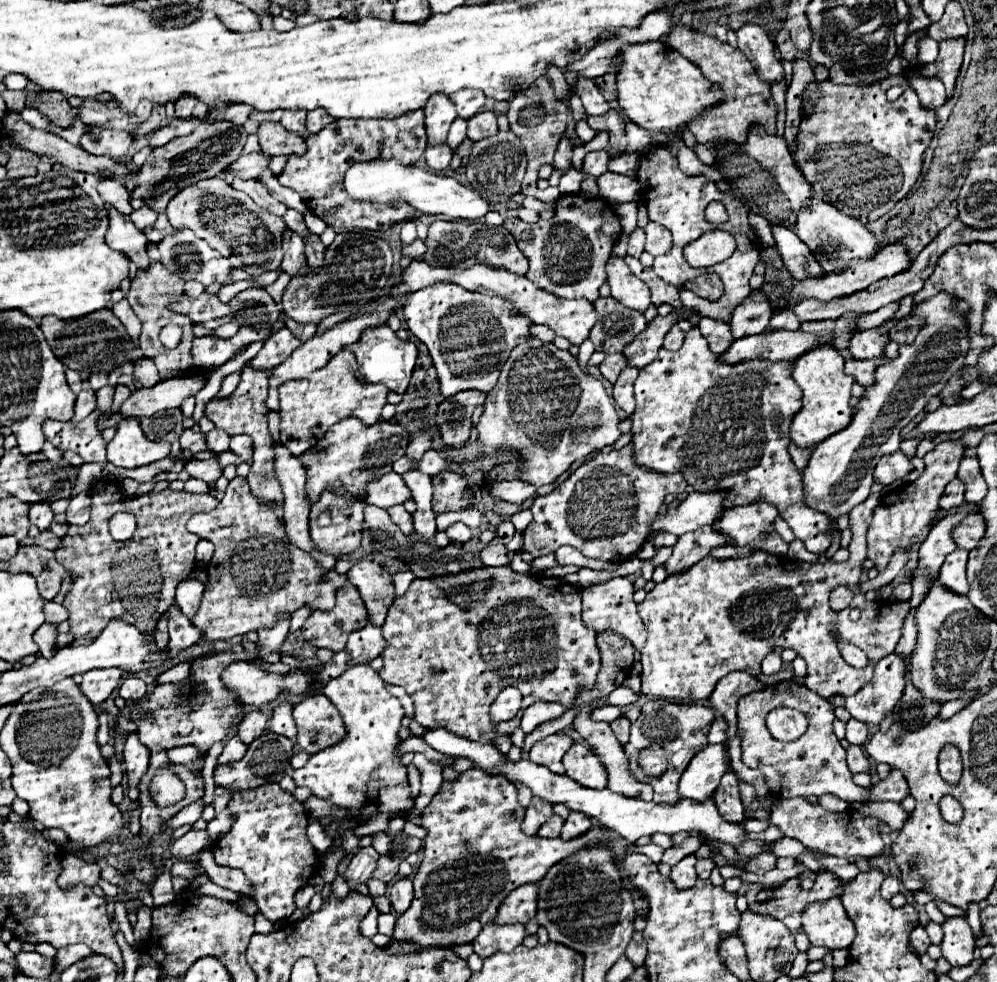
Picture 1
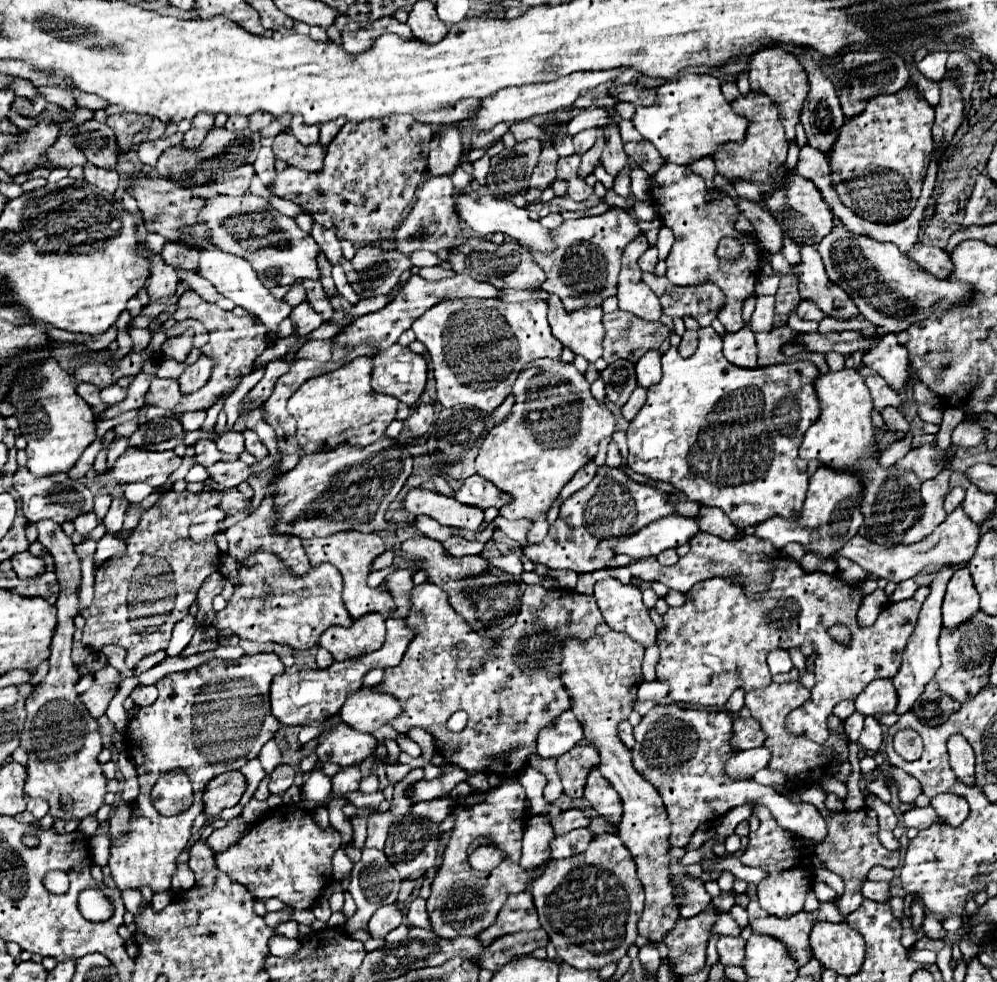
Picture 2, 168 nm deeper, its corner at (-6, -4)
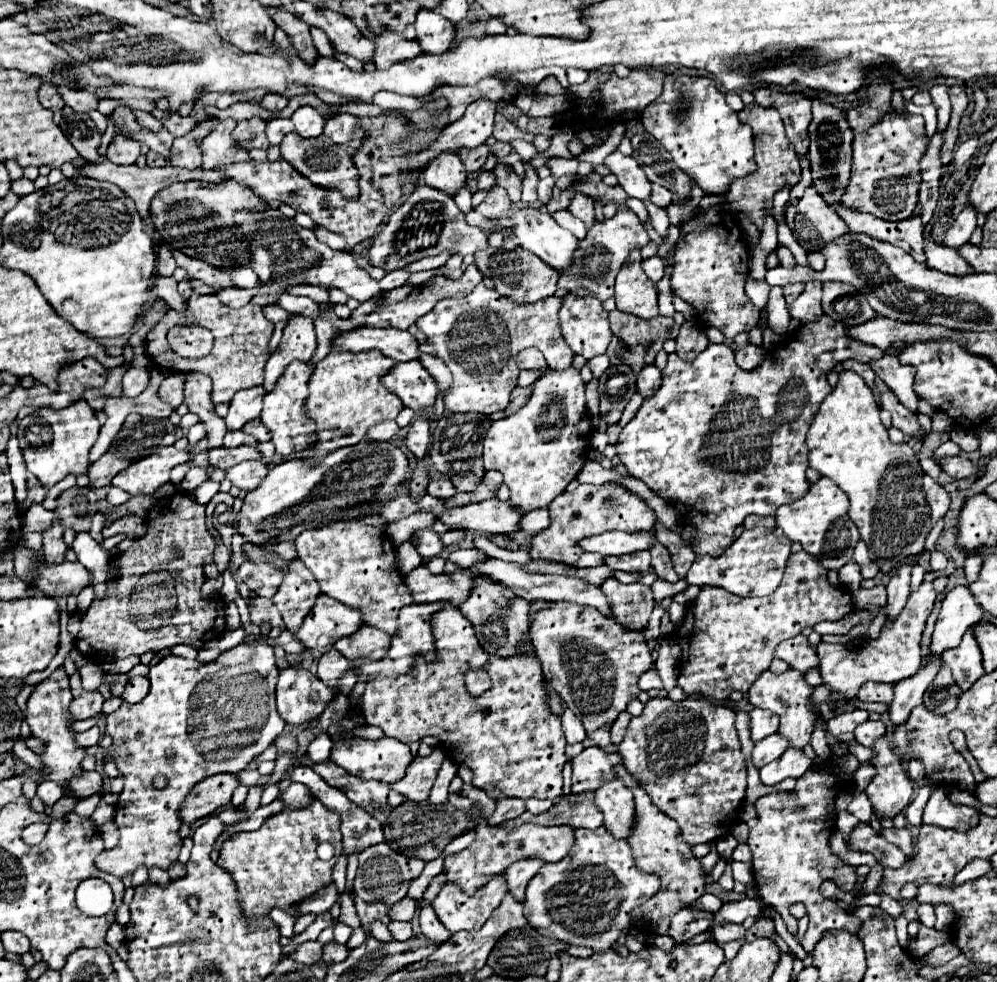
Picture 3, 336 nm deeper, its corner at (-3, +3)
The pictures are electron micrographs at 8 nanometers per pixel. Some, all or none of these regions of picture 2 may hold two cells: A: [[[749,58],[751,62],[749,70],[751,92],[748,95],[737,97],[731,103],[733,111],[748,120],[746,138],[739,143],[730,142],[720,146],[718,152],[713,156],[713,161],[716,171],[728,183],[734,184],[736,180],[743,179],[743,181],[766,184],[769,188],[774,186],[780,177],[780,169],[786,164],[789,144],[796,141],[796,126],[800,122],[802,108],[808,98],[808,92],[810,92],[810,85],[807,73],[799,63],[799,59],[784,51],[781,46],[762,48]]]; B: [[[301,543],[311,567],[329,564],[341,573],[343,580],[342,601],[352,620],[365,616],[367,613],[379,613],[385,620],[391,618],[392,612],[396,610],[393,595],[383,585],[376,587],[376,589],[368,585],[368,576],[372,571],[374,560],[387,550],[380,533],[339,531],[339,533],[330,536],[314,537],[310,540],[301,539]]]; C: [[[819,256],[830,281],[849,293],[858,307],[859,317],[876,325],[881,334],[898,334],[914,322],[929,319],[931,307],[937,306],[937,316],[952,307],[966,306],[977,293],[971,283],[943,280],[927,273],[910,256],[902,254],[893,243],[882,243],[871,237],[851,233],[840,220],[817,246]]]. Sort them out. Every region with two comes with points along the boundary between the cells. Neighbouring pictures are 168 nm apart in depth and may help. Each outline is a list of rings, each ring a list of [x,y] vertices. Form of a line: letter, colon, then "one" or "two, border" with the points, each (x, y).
A: two, border (751, 92), (765, 94), (777, 107), (784, 136), (789, 143)
B: one
C: one

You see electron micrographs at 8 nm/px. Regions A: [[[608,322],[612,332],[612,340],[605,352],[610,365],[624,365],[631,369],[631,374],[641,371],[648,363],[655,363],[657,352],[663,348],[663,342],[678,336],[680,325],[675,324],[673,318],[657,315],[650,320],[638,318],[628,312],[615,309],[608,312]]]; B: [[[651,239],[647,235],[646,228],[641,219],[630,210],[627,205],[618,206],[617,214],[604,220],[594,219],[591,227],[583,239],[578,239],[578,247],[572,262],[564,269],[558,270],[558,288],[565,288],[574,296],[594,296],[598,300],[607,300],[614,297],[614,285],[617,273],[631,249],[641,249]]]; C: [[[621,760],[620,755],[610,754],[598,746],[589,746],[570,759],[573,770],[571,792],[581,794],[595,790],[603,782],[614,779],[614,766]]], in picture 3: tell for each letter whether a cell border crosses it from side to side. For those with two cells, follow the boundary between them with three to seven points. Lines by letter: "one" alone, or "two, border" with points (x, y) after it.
A: one
B: one
C: one

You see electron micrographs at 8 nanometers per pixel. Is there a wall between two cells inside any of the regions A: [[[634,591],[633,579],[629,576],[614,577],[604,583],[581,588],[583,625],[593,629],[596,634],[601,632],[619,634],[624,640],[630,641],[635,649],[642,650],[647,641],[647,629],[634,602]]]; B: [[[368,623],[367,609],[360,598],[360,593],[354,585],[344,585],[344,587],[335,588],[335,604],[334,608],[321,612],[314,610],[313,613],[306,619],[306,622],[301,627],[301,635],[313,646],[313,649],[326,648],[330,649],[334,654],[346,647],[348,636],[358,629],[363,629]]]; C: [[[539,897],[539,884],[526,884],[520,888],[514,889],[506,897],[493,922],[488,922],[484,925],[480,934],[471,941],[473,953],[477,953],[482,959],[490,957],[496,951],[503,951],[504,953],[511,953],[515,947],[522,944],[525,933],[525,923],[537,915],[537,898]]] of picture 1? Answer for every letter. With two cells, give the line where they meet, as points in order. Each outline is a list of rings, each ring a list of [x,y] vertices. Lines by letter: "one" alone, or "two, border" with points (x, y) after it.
A: one
B: one
C: two, border (493, 922), (507, 923), (515, 921), (524, 924)

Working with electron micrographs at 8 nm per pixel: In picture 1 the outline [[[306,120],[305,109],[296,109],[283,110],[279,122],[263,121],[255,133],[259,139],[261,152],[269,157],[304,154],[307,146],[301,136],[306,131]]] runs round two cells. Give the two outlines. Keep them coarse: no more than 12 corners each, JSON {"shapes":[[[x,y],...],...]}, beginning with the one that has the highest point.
{"shapes":[[[305,109],[283,110],[279,123],[302,136],[306,131]],[[263,121],[255,135],[269,157],[307,149],[301,135]]]}

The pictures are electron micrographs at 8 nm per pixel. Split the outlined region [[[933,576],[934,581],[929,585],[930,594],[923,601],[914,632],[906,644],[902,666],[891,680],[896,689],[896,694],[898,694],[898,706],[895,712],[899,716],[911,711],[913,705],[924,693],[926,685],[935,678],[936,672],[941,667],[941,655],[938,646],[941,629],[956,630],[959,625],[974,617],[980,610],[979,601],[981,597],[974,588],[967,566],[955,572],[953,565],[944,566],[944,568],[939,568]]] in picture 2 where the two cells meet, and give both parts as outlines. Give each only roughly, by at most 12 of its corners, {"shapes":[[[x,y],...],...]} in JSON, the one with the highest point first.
{"shapes":[[[953,565],[939,568],[902,666],[895,712],[911,711],[941,667],[941,607]],[[967,566],[955,571],[941,607],[943,628],[956,630],[980,610]]]}

